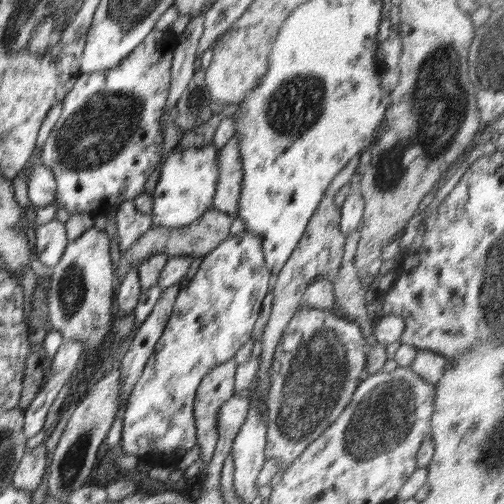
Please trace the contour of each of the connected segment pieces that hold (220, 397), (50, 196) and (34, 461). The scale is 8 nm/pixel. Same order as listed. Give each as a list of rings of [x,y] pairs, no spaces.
[[[232,358],[215,366],[204,376],[197,390],[193,404],[193,415],[196,423],[197,444],[201,448],[199,454],[206,472],[207,464],[213,457],[218,440],[217,414],[228,398],[235,395],[234,374],[238,368]]]
[[[37,162],[29,174],[27,191],[29,202],[34,207],[54,204],[57,194],[54,173],[46,165]]]
[[[44,443],[28,449],[13,474],[10,486],[26,492],[35,491],[38,484],[42,482],[44,472],[46,472],[48,466]]]

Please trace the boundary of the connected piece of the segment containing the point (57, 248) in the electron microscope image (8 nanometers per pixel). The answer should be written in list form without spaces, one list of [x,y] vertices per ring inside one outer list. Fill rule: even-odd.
[[[51,220],[43,225],[38,225],[36,231],[36,253],[40,262],[47,267],[53,267],[64,253],[68,243],[65,223]]]

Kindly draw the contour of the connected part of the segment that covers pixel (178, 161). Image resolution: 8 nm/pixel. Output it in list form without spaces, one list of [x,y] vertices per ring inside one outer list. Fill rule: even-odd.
[[[211,144],[204,148],[194,148],[171,152],[160,170],[158,184],[152,192],[153,208],[151,213],[152,227],[180,228],[198,220],[209,208],[218,185],[218,150]]]

